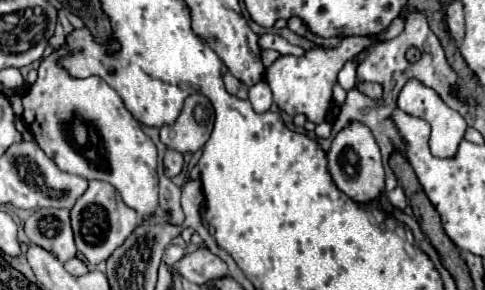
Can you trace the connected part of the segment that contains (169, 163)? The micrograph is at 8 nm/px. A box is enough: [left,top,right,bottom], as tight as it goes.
[164,150,184,178]

